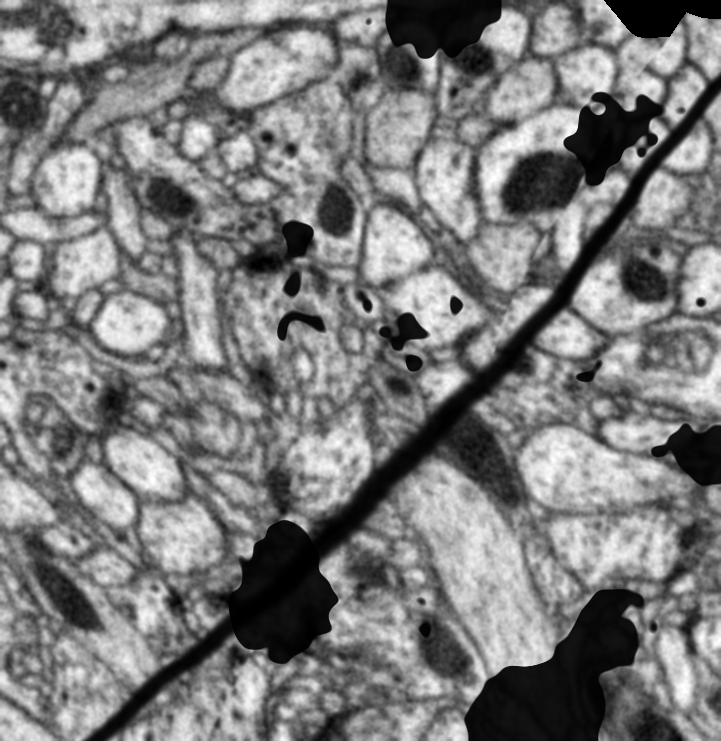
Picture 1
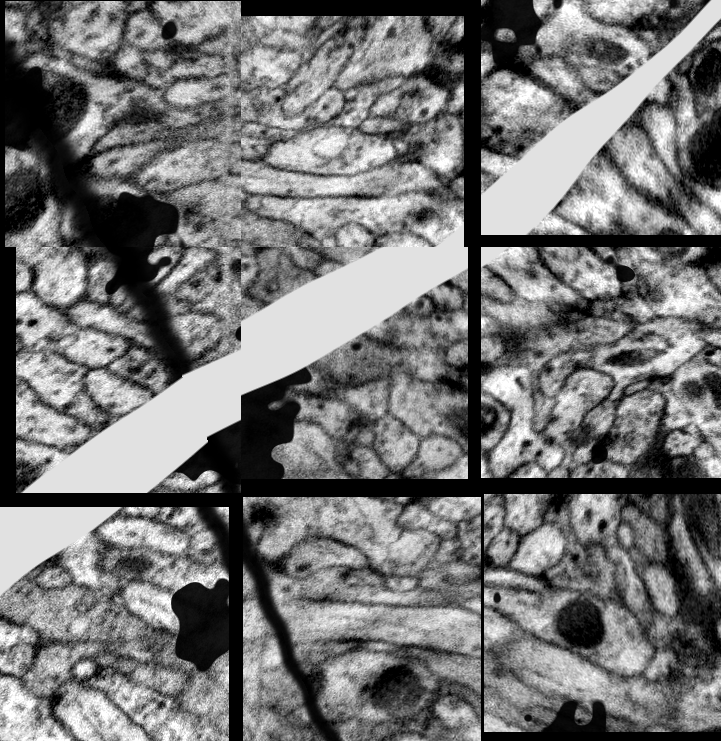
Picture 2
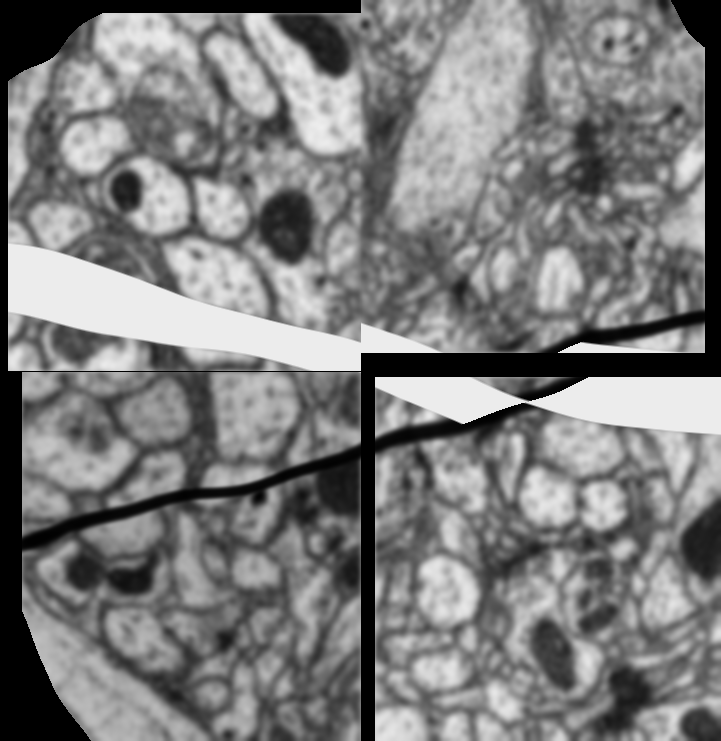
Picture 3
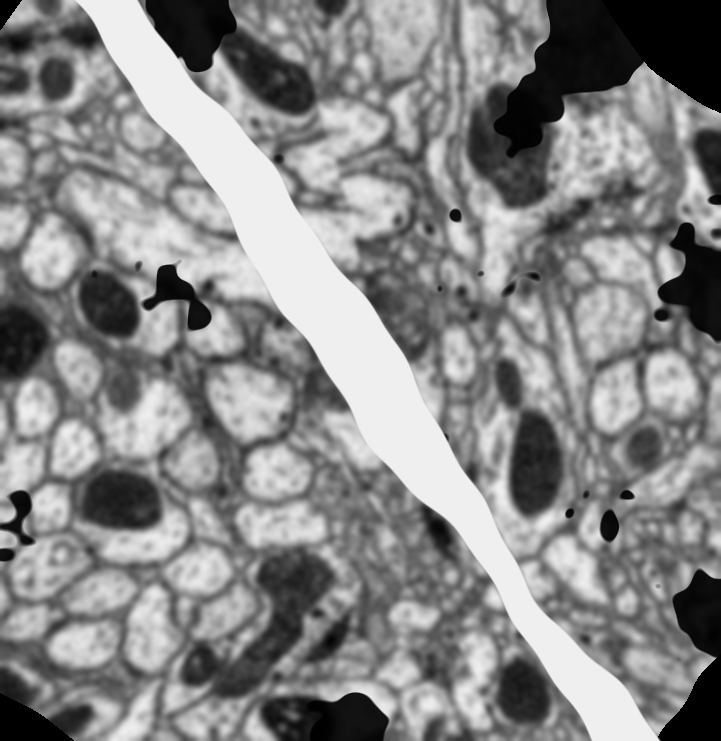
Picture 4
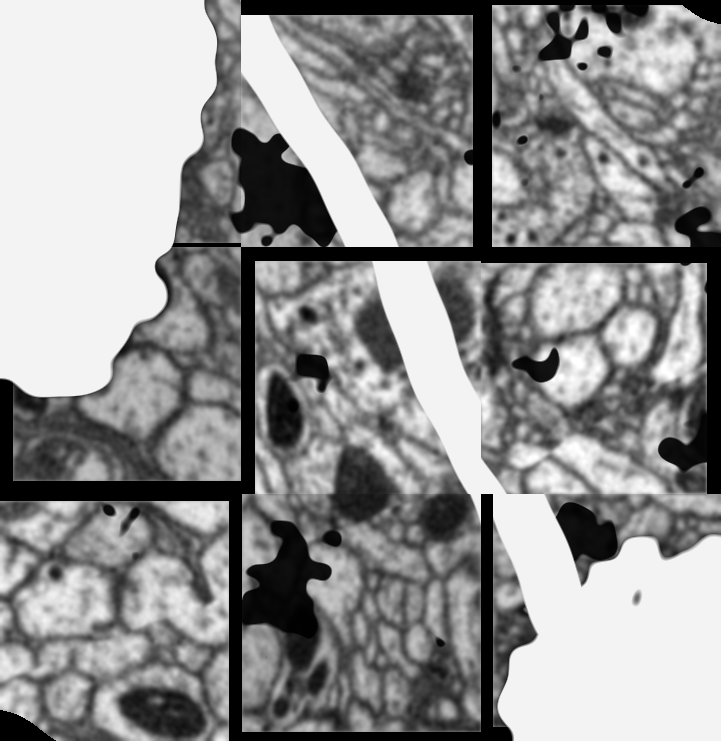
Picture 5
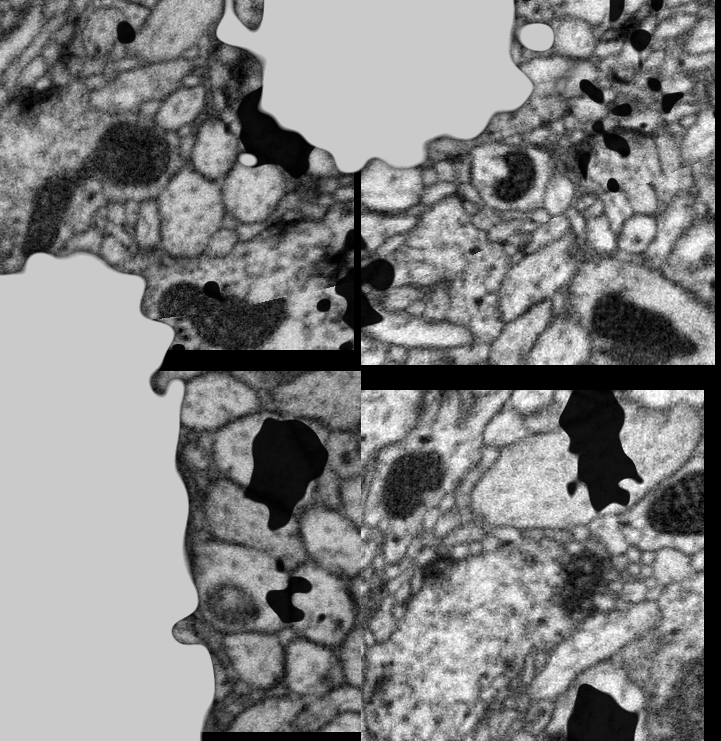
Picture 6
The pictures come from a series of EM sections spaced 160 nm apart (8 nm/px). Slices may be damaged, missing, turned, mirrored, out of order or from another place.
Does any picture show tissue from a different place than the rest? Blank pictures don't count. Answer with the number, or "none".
2

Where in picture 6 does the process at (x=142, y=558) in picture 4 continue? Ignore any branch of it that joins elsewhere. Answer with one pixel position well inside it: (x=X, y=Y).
(x=333, y=542)

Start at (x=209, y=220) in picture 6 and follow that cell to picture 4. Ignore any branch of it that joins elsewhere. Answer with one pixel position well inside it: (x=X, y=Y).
(x=605, y=322)

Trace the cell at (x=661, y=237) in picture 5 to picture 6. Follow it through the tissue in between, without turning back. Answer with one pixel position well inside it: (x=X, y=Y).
(x=147, y=231)

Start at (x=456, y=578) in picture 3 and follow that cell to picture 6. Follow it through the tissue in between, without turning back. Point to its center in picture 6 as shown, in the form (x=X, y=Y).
(x=390, y=184)

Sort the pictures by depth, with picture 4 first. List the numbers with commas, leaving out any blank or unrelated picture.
4, 1, 3, 5, 6

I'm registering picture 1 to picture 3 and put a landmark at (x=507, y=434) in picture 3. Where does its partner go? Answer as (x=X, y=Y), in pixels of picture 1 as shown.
(x=238, y=505)

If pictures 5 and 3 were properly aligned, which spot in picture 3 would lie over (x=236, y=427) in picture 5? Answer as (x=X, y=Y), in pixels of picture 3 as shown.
(x=277, y=395)

